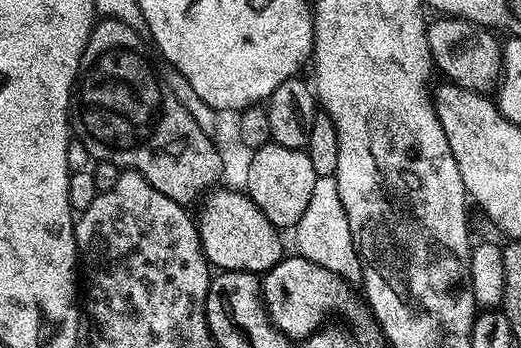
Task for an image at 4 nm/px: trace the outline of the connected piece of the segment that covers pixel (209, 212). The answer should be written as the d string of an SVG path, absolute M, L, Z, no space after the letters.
M211 189L201 199L202 211L196 214L198 235L207 262L219 271L243 270L259 276L265 274L284 257L283 235L277 226L270 223L268 216L264 216L264 212L256 208L249 194L241 189L238 189L239 191L218 189Z

